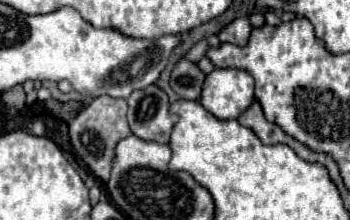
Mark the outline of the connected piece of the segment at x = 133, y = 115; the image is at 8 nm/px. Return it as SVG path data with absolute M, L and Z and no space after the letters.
M149 85L131 93L129 101L129 129L143 141L169 143L173 117L169 115L169 101L165 91L157 85Z

